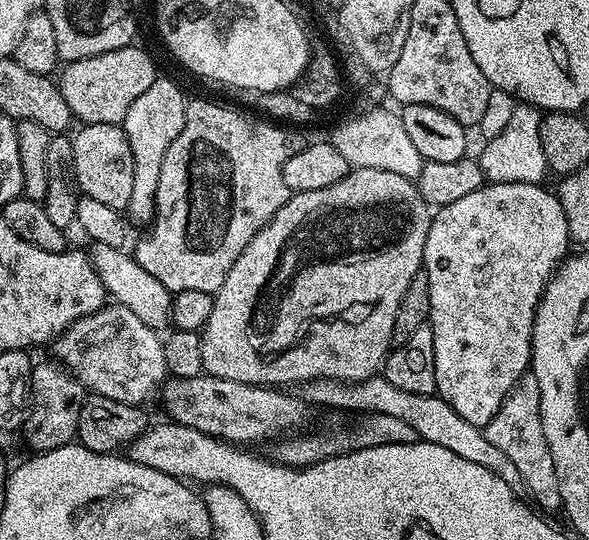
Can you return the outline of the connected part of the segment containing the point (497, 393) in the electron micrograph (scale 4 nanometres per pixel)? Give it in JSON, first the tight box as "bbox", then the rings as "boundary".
{"bbox":[422,183,570,427],"boundary":[[[485,183],[478,191],[470,191],[470,195],[462,195],[462,199],[454,199],[454,203],[439,206],[435,210],[430,231],[426,235],[426,247],[424,248],[424,264],[422,271],[428,276],[430,283],[430,315],[429,322],[434,331],[434,379],[436,380],[436,393],[462,419],[481,427],[490,423],[494,415],[502,407],[502,403],[510,395],[510,391],[521,377],[529,372],[532,364],[532,332],[534,331],[534,319],[536,308],[544,294],[544,288],[553,273],[560,268],[561,261],[569,256],[570,238],[568,224],[566,223],[566,211],[562,211],[562,203],[555,192],[544,189],[543,184],[531,185],[530,183]]]}

